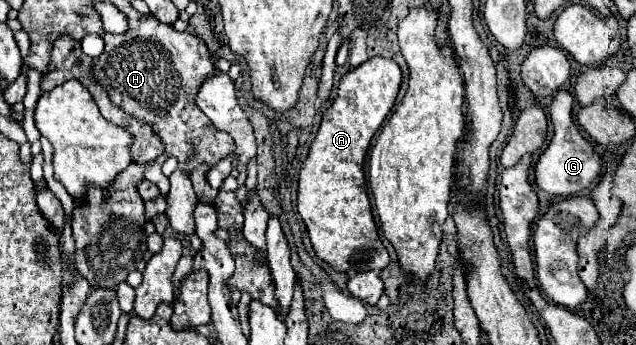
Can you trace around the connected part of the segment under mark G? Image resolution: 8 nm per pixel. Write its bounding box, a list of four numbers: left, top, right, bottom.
[535,90,601,196]

